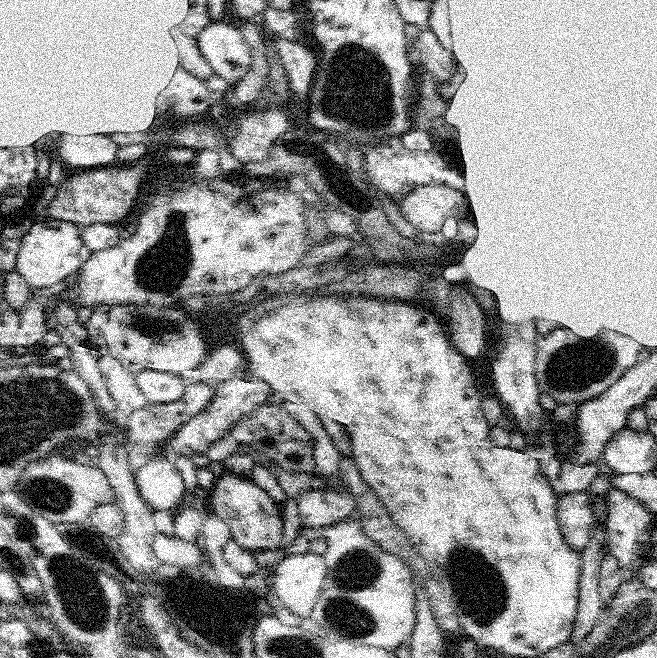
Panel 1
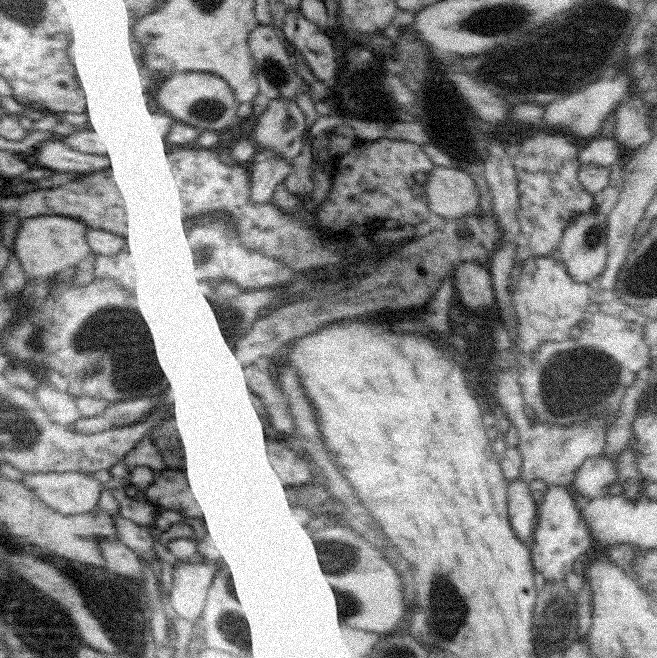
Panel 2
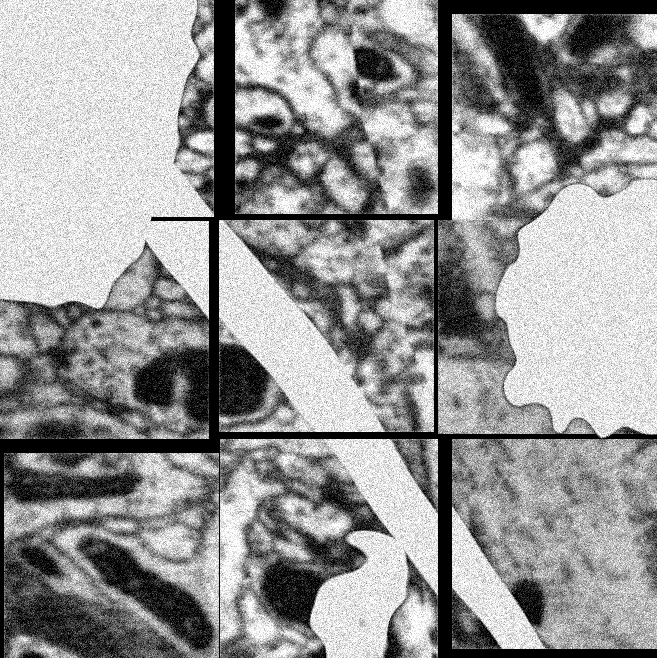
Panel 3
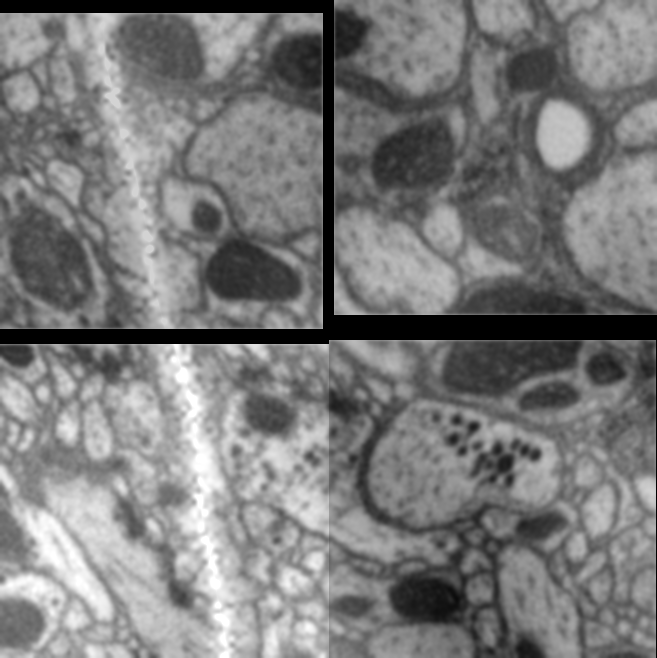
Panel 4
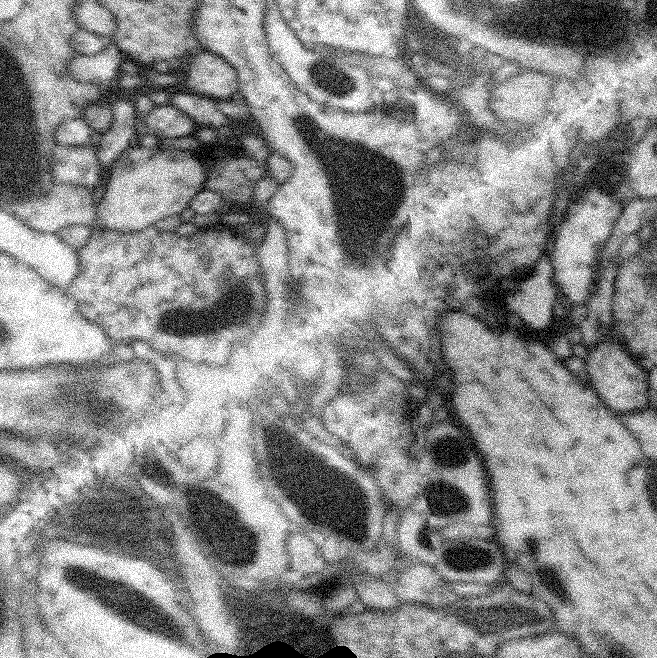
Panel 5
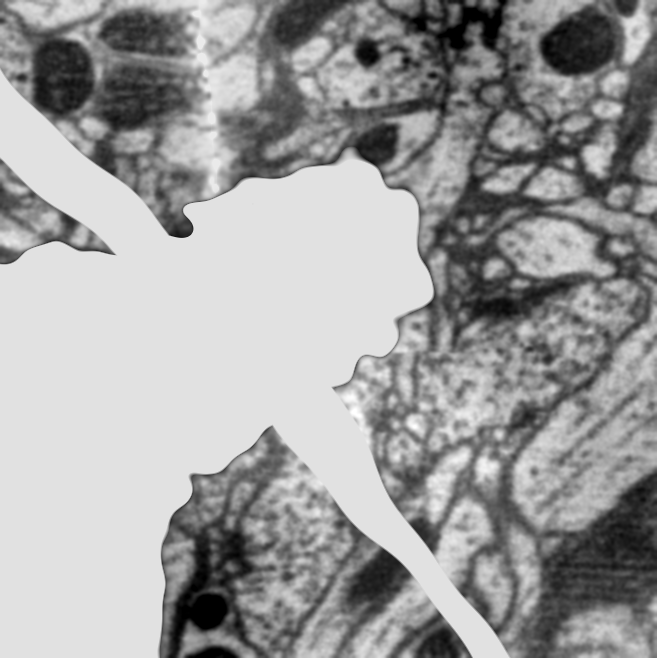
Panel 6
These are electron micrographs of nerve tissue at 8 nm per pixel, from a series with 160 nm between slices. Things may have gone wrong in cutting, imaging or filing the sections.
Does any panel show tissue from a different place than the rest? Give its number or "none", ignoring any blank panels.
4

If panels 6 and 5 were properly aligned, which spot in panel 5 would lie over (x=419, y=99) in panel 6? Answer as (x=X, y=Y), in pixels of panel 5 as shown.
(x=299, y=45)

